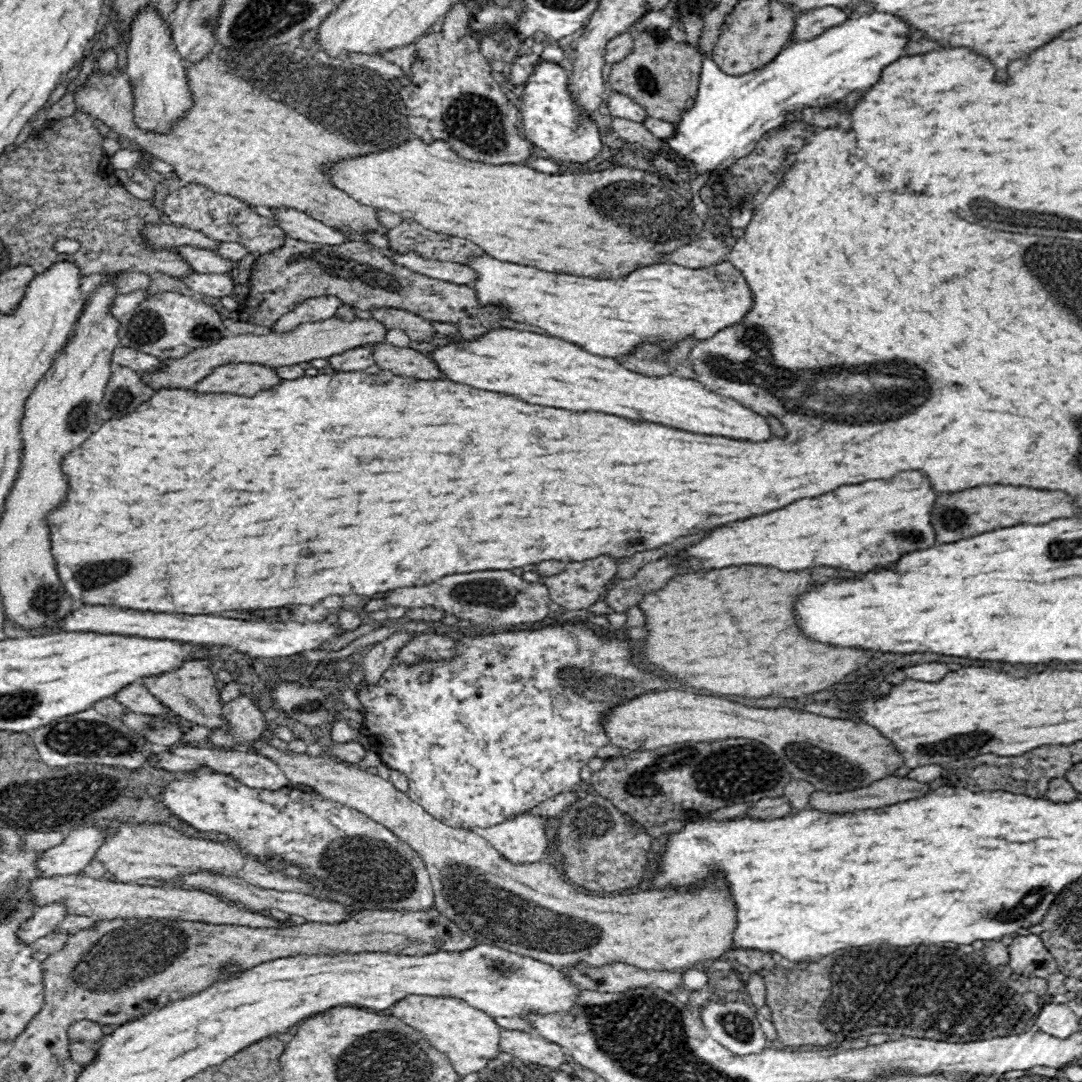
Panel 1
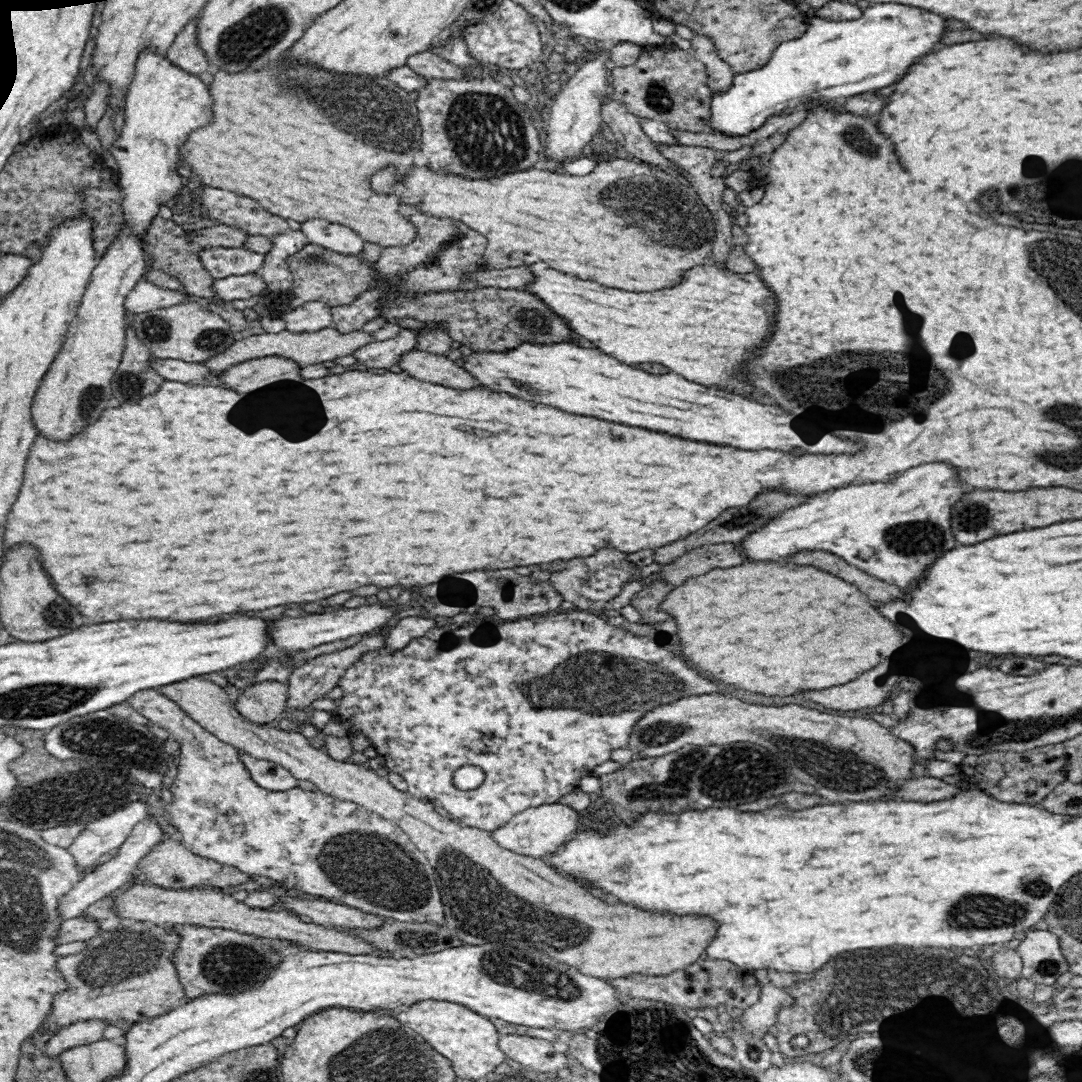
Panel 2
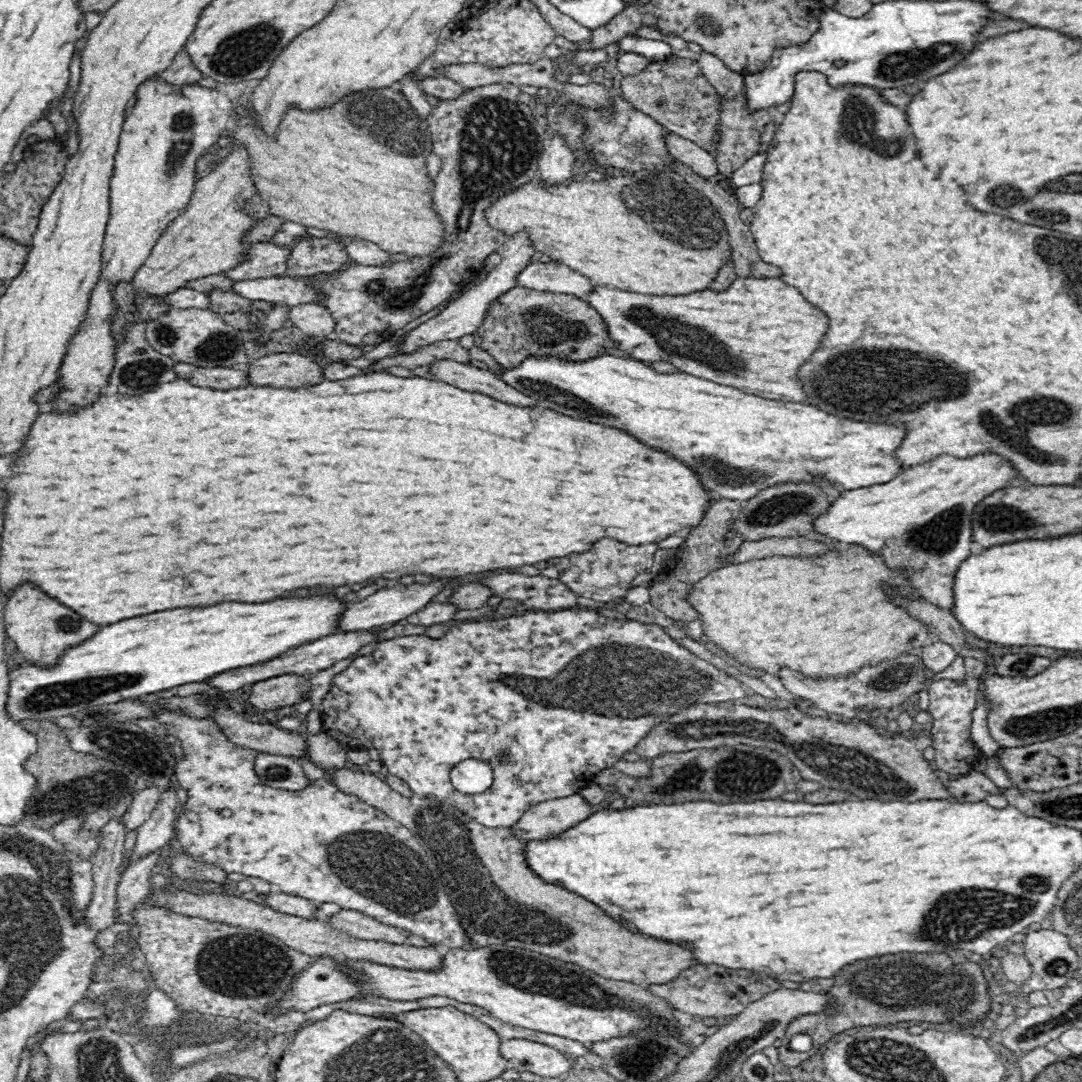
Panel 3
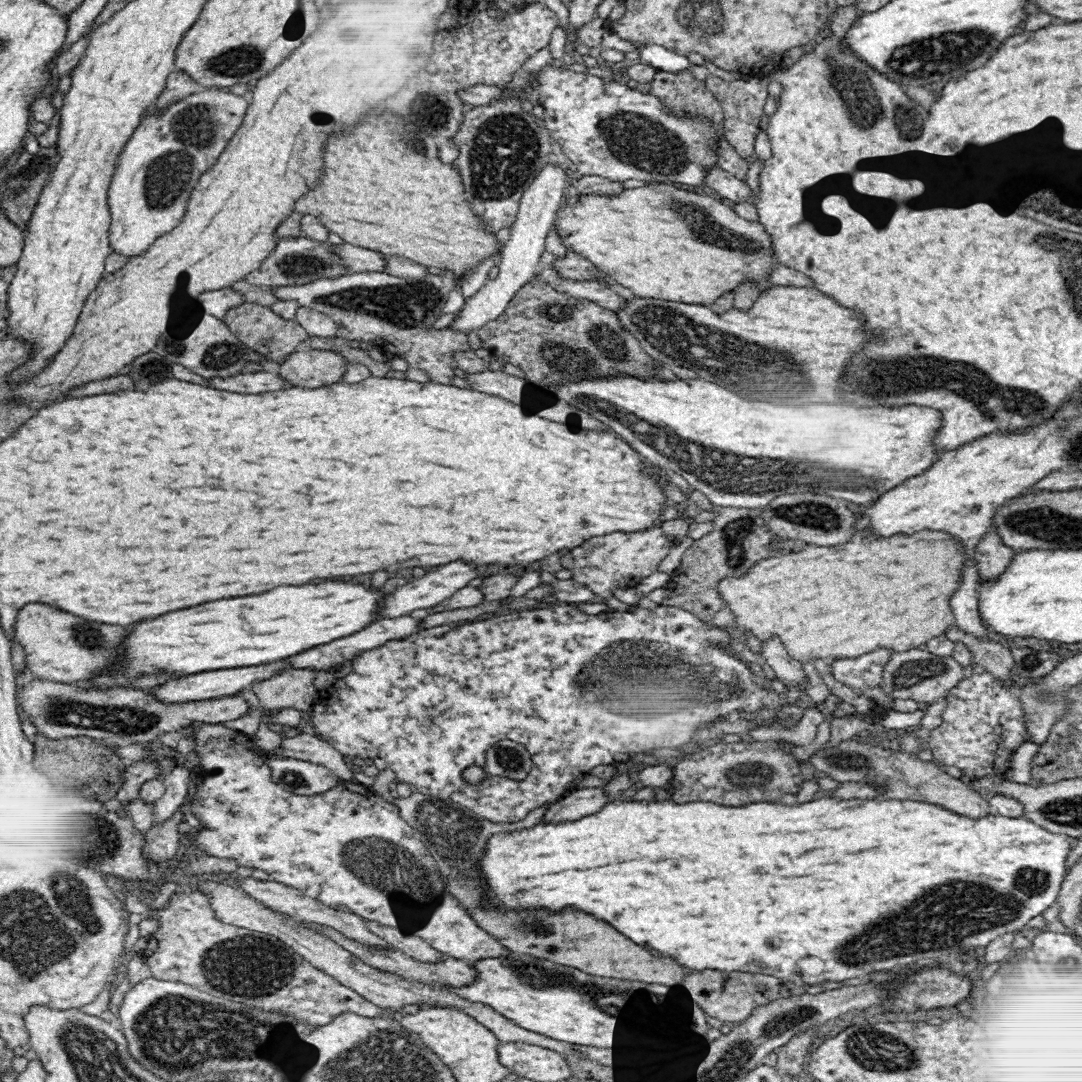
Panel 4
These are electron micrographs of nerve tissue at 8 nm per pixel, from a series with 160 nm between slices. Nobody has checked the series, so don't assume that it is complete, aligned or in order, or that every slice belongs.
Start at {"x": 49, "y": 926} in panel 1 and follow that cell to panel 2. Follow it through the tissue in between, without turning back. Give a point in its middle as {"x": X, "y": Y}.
{"x": 103, "y": 880}

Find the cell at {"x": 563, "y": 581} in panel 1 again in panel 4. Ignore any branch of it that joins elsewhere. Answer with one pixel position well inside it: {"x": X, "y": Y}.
{"x": 623, "y": 559}

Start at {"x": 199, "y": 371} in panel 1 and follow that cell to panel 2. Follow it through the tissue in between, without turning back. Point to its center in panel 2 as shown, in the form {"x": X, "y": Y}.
{"x": 305, "y": 349}

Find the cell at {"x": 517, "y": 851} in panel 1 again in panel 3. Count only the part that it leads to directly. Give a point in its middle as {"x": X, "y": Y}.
{"x": 543, "y": 821}

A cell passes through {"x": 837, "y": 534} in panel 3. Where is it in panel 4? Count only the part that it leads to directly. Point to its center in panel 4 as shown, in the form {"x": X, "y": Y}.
{"x": 958, "y": 495}

